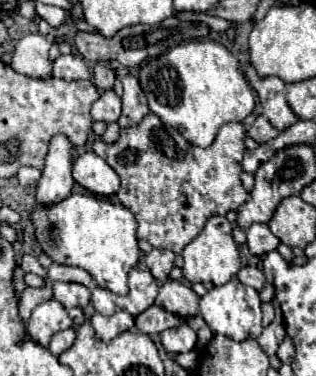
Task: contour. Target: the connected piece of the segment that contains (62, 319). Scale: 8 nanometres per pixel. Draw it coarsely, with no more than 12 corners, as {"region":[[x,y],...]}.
{"region":[[56,299],[32,311],[26,337],[48,347],[72,319]]}

